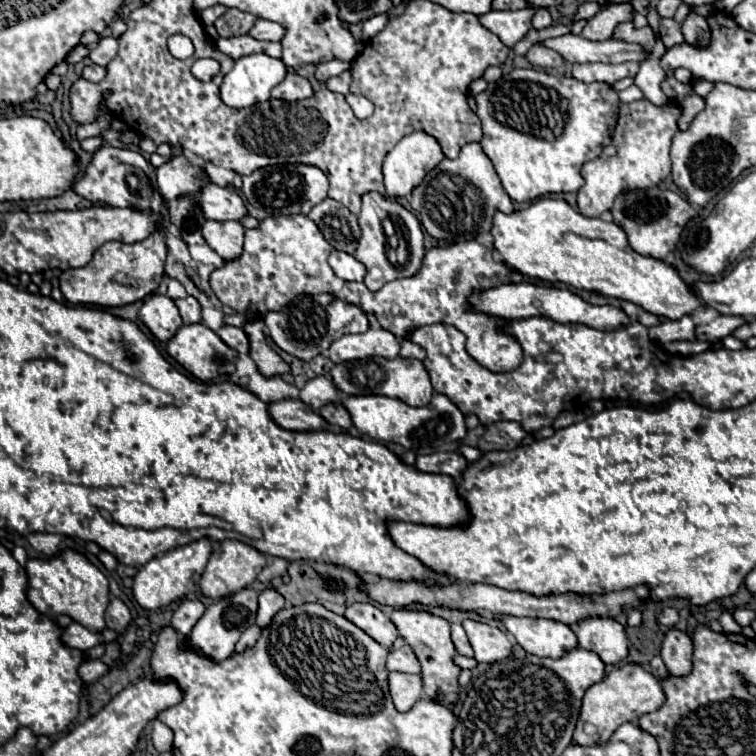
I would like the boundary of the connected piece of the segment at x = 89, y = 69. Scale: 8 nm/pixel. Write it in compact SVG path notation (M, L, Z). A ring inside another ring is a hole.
M96 64L86 66L82 71L82 77L94 83L102 81L105 78L105 75L106 69Z

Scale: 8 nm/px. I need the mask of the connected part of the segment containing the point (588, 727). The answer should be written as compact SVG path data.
M625 664L625 668L617 668L609 672L601 682L593 684L585 696L581 714L573 732L573 742L579 746L601 746L611 738L611 734L625 722L637 722L641 714L657 710L665 702L663 688L659 680L643 670L637 664Z

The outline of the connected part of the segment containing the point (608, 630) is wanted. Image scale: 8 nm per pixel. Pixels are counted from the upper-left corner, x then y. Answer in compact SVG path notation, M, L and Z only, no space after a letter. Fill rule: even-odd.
M585 618L571 626L581 648L595 652L605 664L617 664L627 656L627 636L613 618Z

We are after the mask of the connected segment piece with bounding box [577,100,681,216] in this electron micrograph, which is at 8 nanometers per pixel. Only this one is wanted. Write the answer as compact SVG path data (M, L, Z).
M639 100L631 104L621 104L619 122L611 140L599 158L589 160L581 168L581 176L585 180L583 188L577 192L577 206L583 216L601 216L605 210L613 206L613 200L627 190L633 188L649 188L657 186L671 174L671 140L677 132L677 118L681 108L677 104L669 106L653 106L649 100Z

